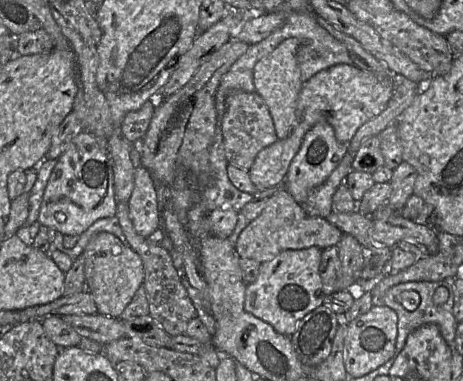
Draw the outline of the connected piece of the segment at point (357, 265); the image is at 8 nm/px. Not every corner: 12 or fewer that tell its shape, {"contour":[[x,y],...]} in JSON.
{"contour":[[344,233],[337,244],[340,265],[335,291],[361,278],[363,247]]}

